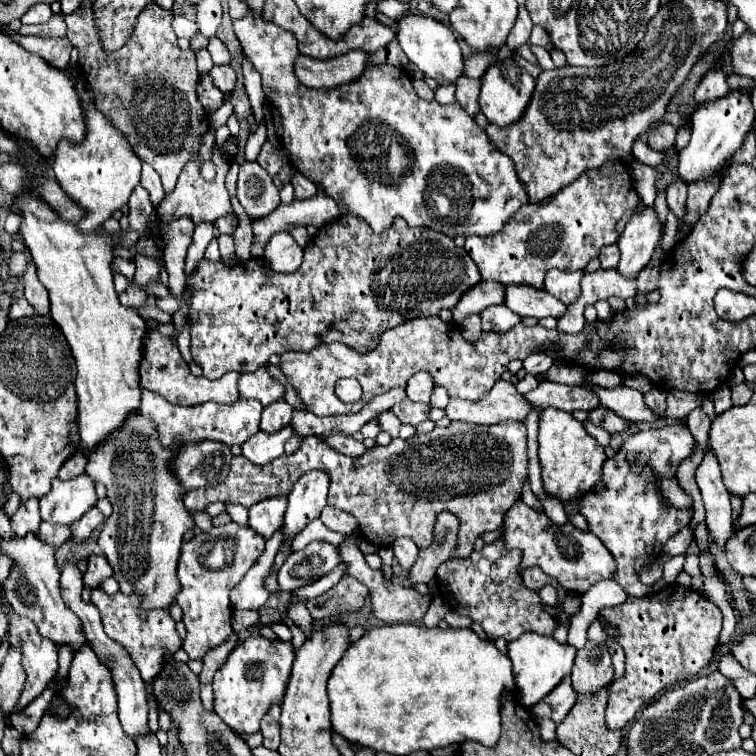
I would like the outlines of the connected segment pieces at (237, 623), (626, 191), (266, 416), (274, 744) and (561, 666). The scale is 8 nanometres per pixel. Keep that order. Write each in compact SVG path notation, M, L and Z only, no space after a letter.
M236 611L232 615L232 627L234 631L238 633L244 633L248 631L250 627L252 629L260 629L262 623L260 623L260 613L258 611Z
M608 161L596 171L584 171L574 183L560 189L556 195L542 203L526 203L516 211L514 217L508 219L504 229L496 235L466 237L466 251L476 263L482 279L492 279L498 283L528 283L536 289L542 289L542 279L548 269L556 267L560 271L578 271L588 265L590 259L598 257L604 245L612 245L618 241L616 223L628 211L634 211L640 205L640 195L632 187L632 179L628 171L616 171L622 161Z
M278 399L276 403L272 403L270 407L266 407L266 409L262 411L260 427L262 427L262 431L266 431L266 433L280 431L282 427L286 427L286 425L292 421L292 415L294 415L292 405L288 405L286 399Z
M266 715L260 723L260 731L264 735L264 747L278 749L278 745L280 745L280 723L276 719L270 719L270 715Z
M524 633L516 641L508 643L508 657L512 659L512 669L514 669L514 679L518 685L518 697L524 707L530 707L538 703L544 695L548 695L564 677L570 675L574 657L576 657L576 647L568 643L558 643L554 637L538 635L538 633Z

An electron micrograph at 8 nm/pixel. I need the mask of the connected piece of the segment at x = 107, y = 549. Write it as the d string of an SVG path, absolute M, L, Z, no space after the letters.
M134 411L134 413L130 413L128 415L128 419L124 421L124 425L118 429L118 431L112 431L106 439L104 439L104 443L100 443L94 451L86 451L86 449L80 449L80 451L84 451L84 457L88 457L88 463L86 463L86 473L92 473L92 479L96 481L96 483L104 483L106 485L106 489L108 489L108 499L110 499L110 503L112 503L112 507L114 507L114 511L112 511L112 515L106 519L106 523L104 523L104 527L102 527L102 531L100 531L100 537L98 537L98 547L102 549L102 553L106 555L106 559L108 559L108 563L110 563L110 567L114 569L114 577L116 577L116 581L118 581L118 585L120 585L120 591L124 593L124 595L130 595L130 593L140 593L140 595L144 595L144 601L142 601L142 605L144 607L148 607L148 609L152 609L152 607L162 607L162 609L168 609L172 603L174 603L174 599L176 599L176 595L178 595L178 591L180 591L180 583L178 583L178 577L176 577L176 569L178 569L178 559L180 559L180 547L182 547L182 535L186 533L186 531L190 531L190 529L194 529L194 519L192 519L192 515L188 513L188 509L184 507L184 503L182 503L182 495L184 495L184 487L180 487L182 483L180 483L180 479L174 475L174 471L172 471L172 461L174 461L174 457L176 457L176 449L174 447L164 447L162 443L160 443L160 433L158 433L158 427L156 427L156 423L152 421L152 419L146 419L146 417L142 417L142 413L140 411Z

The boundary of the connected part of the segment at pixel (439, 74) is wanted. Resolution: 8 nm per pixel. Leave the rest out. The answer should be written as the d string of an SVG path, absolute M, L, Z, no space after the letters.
M406 13L394 19L394 23L398 27L396 39L402 51L426 77L432 77L440 85L446 85L446 83L454 83L462 75L462 51L454 33L446 25L442 25L440 21L428 15L416 15L416 13Z

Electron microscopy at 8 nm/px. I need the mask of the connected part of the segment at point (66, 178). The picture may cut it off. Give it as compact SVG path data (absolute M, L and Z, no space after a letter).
M84 105L84 115L88 125L86 139L82 143L72 143L66 139L60 141L54 153L52 171L64 193L84 211L78 229L82 233L90 233L110 219L116 209L128 203L132 189L140 183L140 159L128 139L114 125L110 125L94 105Z

